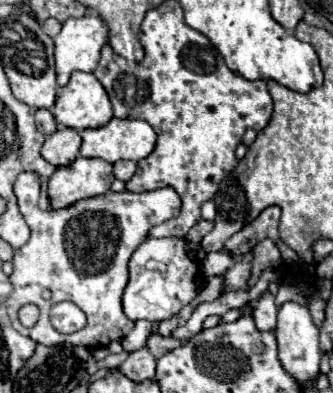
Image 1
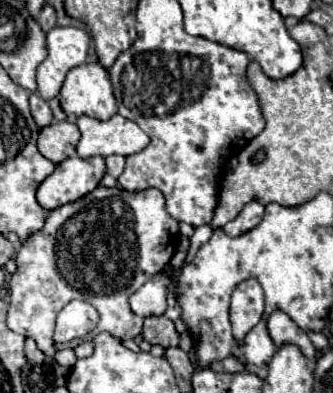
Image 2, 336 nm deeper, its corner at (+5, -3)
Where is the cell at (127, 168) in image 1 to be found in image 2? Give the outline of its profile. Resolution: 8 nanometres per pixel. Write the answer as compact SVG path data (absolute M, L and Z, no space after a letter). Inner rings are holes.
M109 155L105 159L105 165L107 165L107 173L113 175L113 177L119 177L125 169L125 157L123 155Z

